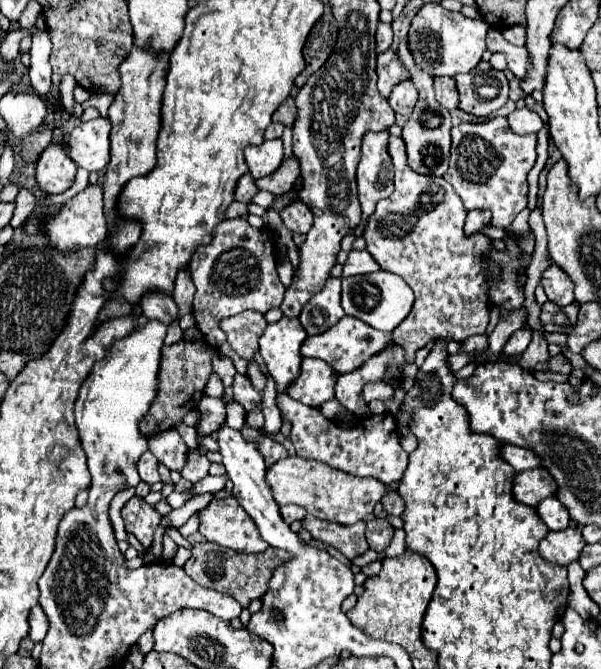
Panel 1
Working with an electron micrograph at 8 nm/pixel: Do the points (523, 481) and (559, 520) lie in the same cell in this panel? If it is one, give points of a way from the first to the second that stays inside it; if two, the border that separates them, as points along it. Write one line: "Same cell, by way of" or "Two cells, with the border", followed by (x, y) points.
Two cells, with the border (536, 508), (537, 505), (539, 505), (539, 503), (542, 503), (545, 499), (556, 496)

